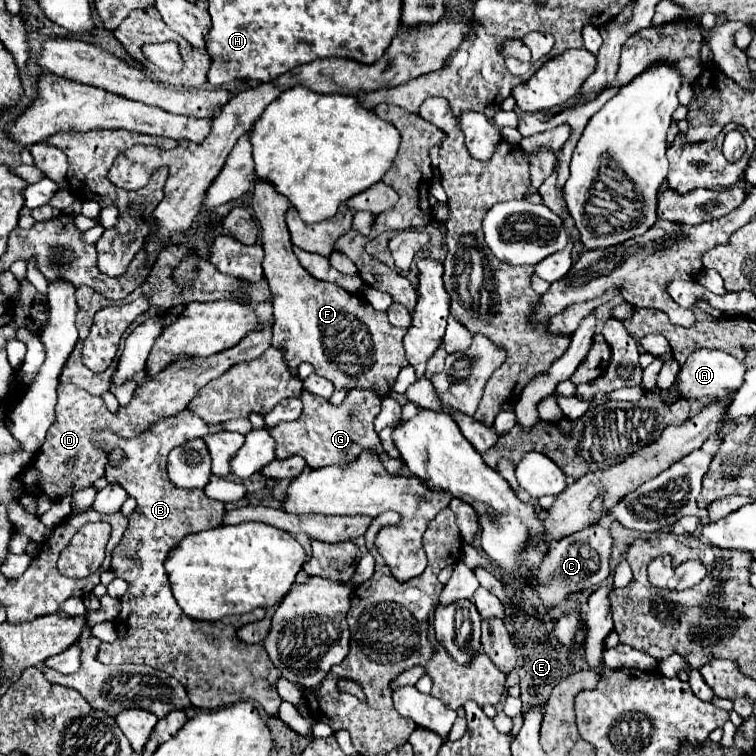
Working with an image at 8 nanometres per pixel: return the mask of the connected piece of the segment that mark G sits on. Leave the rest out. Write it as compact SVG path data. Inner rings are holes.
M353 389L343 399L341 405L333 407L327 403L327 399L321 399L317 395L311 395L307 391L301 393L303 401L303 413L299 419L289 423L279 423L277 427L269 429L271 437L275 439L275 457L287 459L289 455L299 455L307 461L311 469L321 469L327 465L347 465L355 461L363 451L371 449L377 451L383 467L389 473L399 473L403 461L391 459L383 453L381 441L373 429L373 419L381 409L381 399L371 391Z

